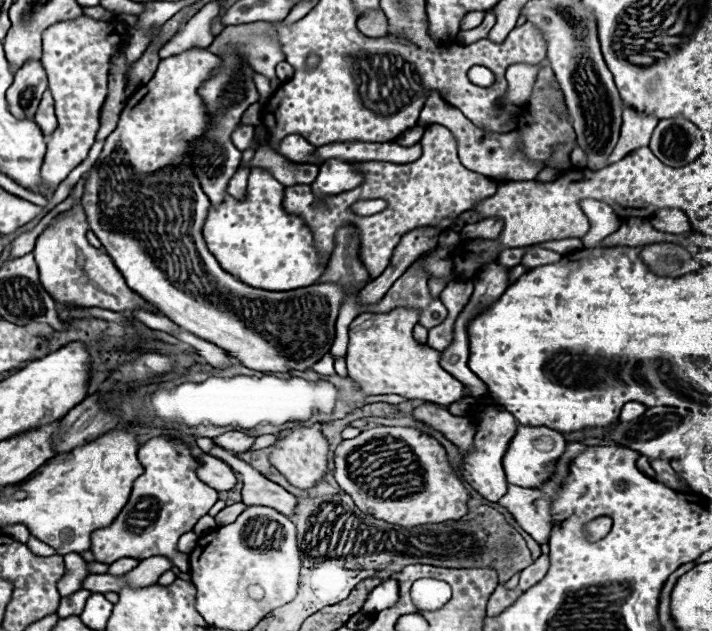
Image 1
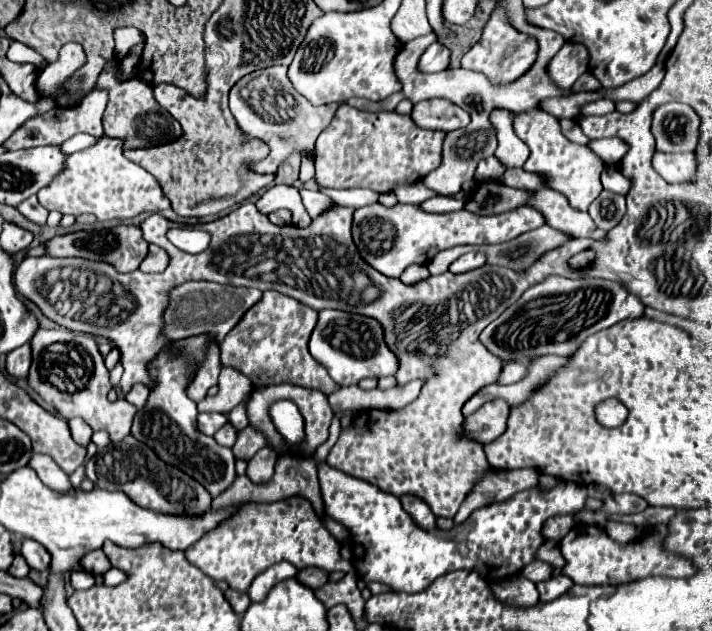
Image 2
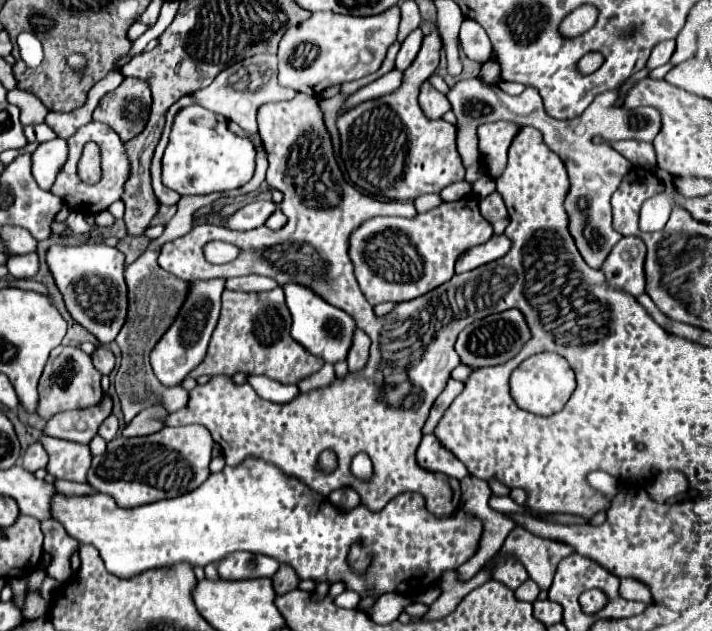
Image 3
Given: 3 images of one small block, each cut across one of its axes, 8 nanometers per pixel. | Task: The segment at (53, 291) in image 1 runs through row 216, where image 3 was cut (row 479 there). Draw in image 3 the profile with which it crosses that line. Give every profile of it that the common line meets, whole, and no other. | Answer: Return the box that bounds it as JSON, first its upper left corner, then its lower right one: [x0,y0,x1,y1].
[40,436,90,482]

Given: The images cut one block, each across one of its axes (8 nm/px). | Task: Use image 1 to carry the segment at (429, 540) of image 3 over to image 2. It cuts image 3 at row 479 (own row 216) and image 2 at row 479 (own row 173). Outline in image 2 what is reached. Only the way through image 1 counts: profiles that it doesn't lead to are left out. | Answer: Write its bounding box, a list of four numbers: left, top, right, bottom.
[246,446,278,484]

